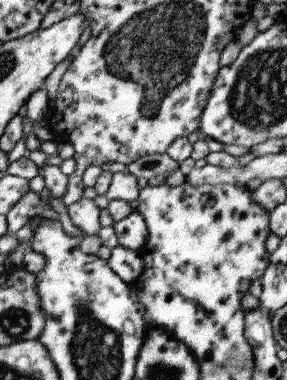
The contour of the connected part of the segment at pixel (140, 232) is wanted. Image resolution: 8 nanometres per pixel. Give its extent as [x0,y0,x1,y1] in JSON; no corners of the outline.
[113,208,149,252]

